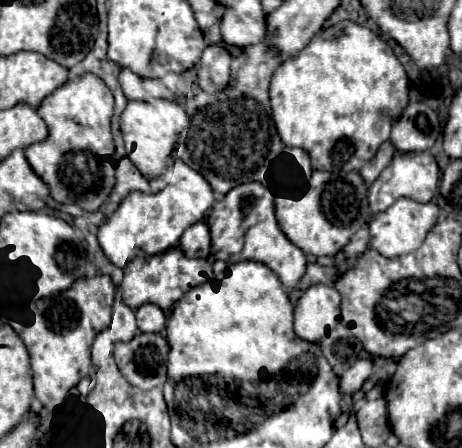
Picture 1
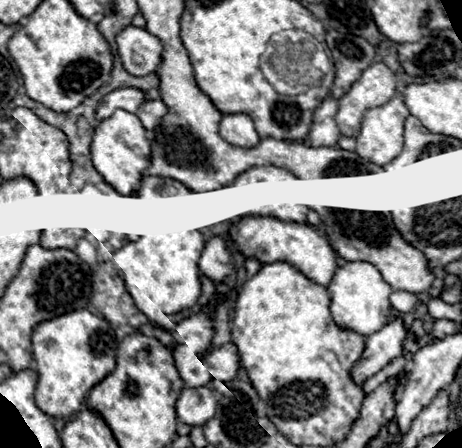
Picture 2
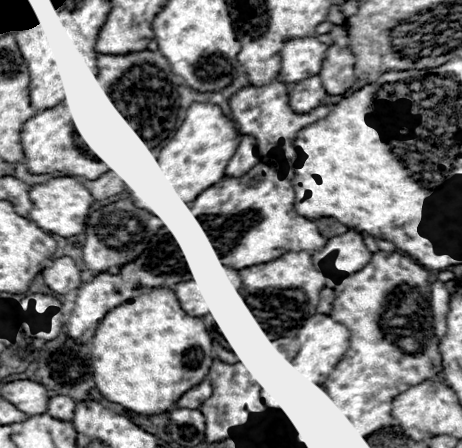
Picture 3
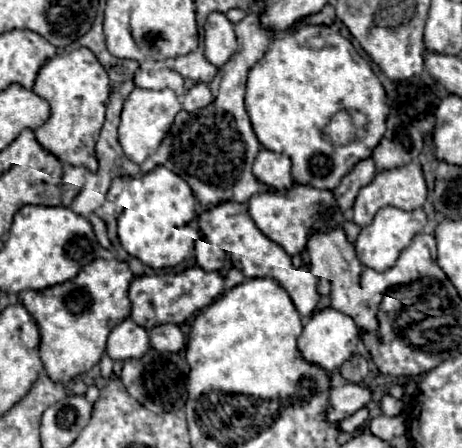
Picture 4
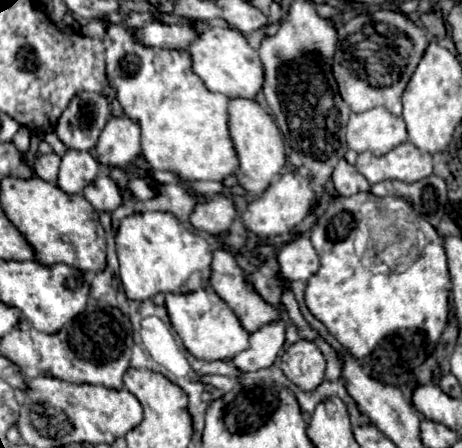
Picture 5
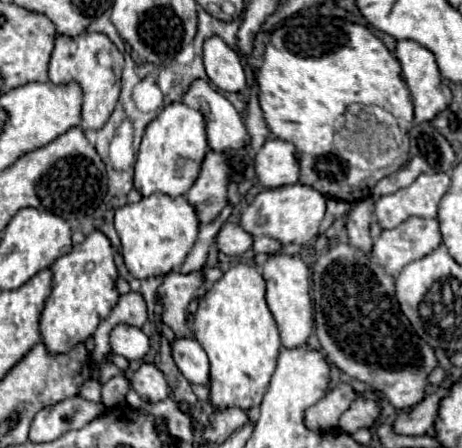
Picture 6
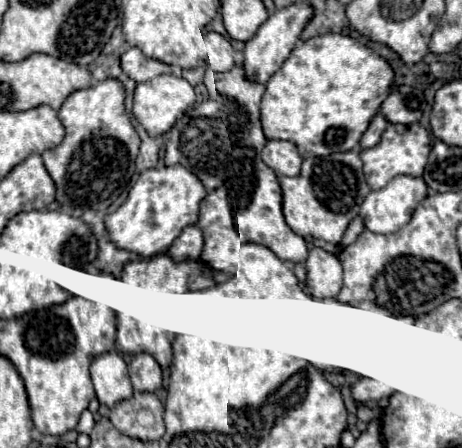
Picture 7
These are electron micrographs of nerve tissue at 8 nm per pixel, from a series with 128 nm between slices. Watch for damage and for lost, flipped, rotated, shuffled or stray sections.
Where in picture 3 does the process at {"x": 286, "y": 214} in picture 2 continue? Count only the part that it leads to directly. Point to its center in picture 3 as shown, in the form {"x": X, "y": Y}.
{"x": 276, "y": 298}

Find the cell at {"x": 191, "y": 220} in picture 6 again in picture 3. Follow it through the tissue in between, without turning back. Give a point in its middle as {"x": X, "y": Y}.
{"x": 197, "y": 158}

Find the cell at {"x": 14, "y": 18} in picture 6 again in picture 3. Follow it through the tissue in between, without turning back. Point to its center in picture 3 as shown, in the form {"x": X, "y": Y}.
{"x": 3, "y": 109}

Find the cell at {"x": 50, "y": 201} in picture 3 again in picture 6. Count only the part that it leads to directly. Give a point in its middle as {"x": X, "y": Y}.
{"x": 169, "y": 156}

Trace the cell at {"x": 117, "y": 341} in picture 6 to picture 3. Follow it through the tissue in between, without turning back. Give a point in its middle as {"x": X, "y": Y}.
{"x": 301, "y": 58}

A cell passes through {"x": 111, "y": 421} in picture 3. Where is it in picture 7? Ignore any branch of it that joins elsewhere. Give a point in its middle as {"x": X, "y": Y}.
{"x": 405, "y": 9}

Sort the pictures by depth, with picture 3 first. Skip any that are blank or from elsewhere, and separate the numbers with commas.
3, 7, 1, 4, 2, 5, 6

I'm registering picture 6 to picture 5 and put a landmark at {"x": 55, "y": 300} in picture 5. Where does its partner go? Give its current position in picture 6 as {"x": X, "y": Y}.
{"x": 39, "y": 235}

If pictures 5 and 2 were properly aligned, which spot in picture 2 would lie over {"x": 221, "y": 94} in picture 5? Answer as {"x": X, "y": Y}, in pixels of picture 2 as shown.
{"x": 334, "y": 304}

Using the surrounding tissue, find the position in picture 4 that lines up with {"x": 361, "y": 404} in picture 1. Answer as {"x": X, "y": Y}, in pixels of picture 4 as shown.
{"x": 376, "y": 420}

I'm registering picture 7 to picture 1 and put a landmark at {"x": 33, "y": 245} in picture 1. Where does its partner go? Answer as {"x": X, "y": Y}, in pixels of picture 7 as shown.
{"x": 36, "y": 241}

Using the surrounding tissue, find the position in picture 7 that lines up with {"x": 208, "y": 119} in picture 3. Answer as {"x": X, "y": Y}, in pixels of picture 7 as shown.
{"x": 126, "y": 230}

